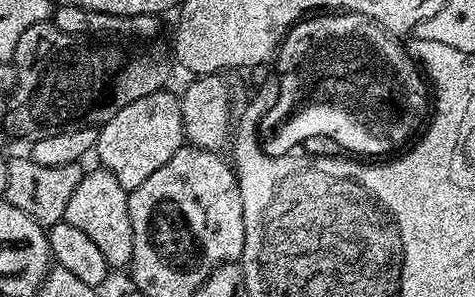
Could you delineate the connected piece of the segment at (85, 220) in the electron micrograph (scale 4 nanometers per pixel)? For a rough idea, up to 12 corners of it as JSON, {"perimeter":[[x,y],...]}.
{"perimeter":[[88,169],[64,222],[85,232],[108,267],[130,267],[128,191]]}

